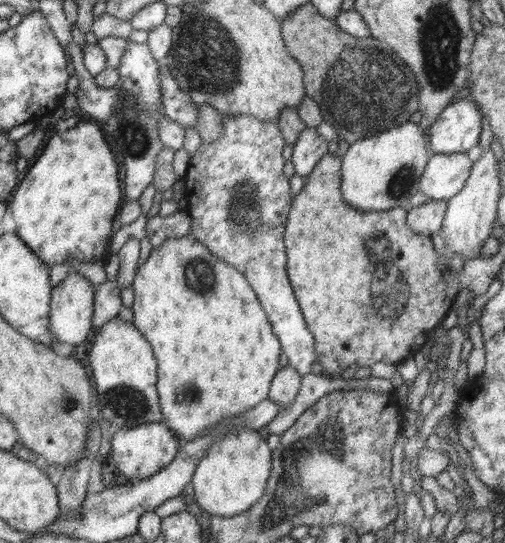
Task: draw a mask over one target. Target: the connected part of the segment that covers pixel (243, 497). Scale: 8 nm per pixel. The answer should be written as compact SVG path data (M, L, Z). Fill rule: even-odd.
M245 427L233 429L219 435L207 450L206 455L199 459L192 476L195 495L193 498L205 512L210 515L233 517L248 511L263 495L271 474L272 450L268 442L261 438L256 430Z

